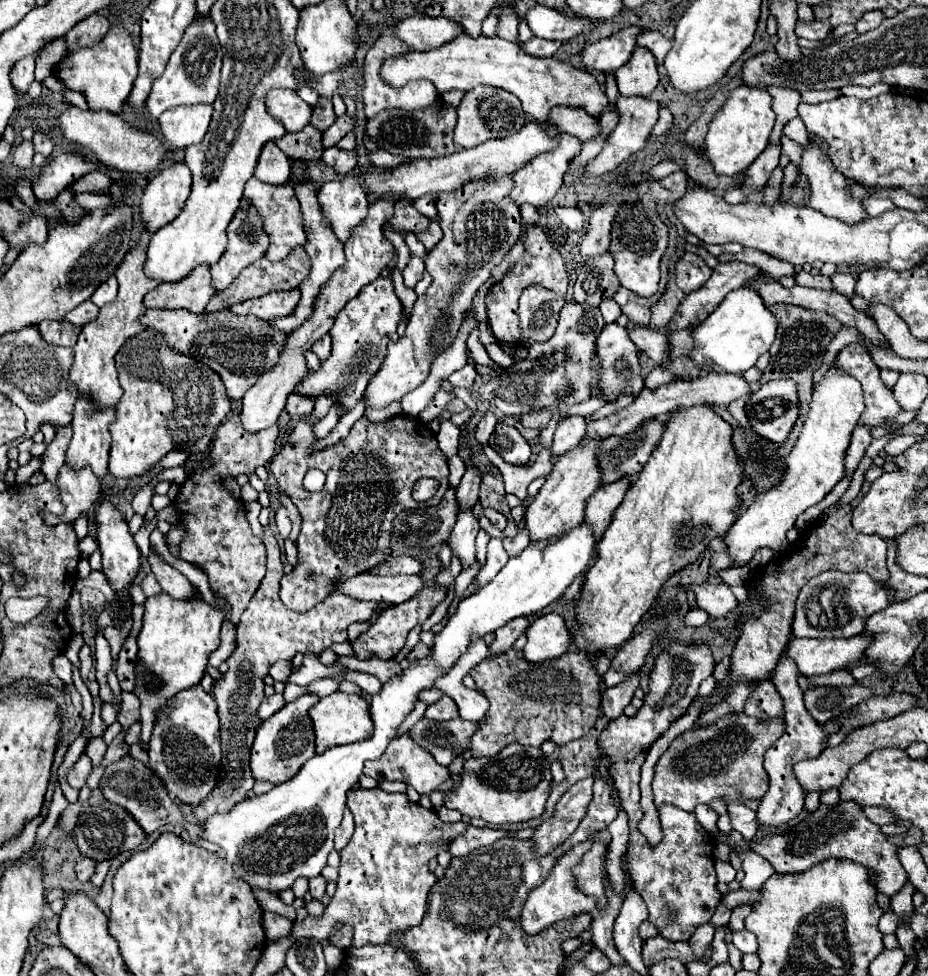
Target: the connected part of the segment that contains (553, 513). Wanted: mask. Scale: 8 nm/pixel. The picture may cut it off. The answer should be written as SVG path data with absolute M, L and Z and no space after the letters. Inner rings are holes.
M602 440L582 442L580 446L558 458L554 470L546 476L546 484L524 512L524 528L528 530L530 544L562 536L584 520L584 502L600 488L600 470L596 464L596 448L600 446L600 442Z

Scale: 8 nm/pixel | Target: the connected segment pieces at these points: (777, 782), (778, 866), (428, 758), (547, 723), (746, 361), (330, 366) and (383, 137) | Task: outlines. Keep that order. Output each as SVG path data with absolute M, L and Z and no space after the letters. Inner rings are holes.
M782 652L770 680L776 686L776 690L780 692L780 696L784 698L786 728L784 728L784 734L768 748L768 752L764 756L764 768L770 776L770 788L762 796L760 806L758 806L758 824L768 826L768 828L778 828L802 812L806 792L804 792L804 788L800 788L800 782L796 780L796 774L792 772L792 766L800 760L820 756L820 752L826 746L824 744L824 738L826 738L824 728L820 724L816 724L816 720L812 720L812 716L808 716L808 710L804 708L802 690L798 686L798 676L800 676L800 672L798 672L796 664L792 664L792 660L788 660L788 656L784 656L784 652Z
M852 800L838 802L834 806L820 804L818 810L808 814L804 822L796 824L784 834L768 834L762 838L754 838L750 842L750 848L756 854L764 856L778 874L804 872L826 858L846 858L870 868L872 886L876 888L876 892L882 892L886 896L894 896L908 882L908 874L898 860L900 846L890 844L888 836L880 830L880 826L866 818L866 814L862 812L862 804L852 804Z
M402 734L398 736L390 746L388 750L384 752L384 756L380 756L378 760L372 760L372 762L366 762L364 764L364 774L374 778L376 782L382 782L382 780L400 780L408 786L412 786L418 794L432 794L434 790L438 790L448 778L450 778L450 772L446 766L440 766L434 756L424 750L424 748L418 748L418 744L410 738L410 734Z
M516 650L482 660L470 676L490 702L480 730L472 736L472 756L496 756L512 742L542 746L546 740L562 746L584 736L600 716L600 676L584 656L570 650L548 662L526 662Z
M738 288L730 292L718 310L694 330L694 348L690 352L690 358L706 372L716 372L718 368L720 372L742 374L756 364L758 356L770 350L776 328L778 322L766 308L762 296L752 288Z
M378 276L336 314L334 320L342 320L342 330L336 326L332 328L332 354L328 360L320 362L318 372L306 372L306 378L294 388L292 394L302 392L304 396L314 398L332 394L332 398L340 404L340 416L344 416L358 404L358 400L364 396L368 380L380 370L380 364L386 356L386 346L390 340L398 340L396 328L404 318L406 314L400 298L394 292L392 280Z
M440 98L436 104L424 110L404 112L398 108L388 108L384 112L378 112L374 118L366 120L370 140L376 142L380 150L404 158L438 158L456 152L456 146L452 142L454 126L456 126L456 108L440 102Z

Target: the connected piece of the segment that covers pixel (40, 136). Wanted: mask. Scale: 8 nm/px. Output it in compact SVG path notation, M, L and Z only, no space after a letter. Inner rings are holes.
M36 132L32 142L34 142L34 150L40 152L40 154L44 154L44 156L50 156L50 152L52 152L54 146L56 146L54 140L52 140L50 136L46 136L44 132Z

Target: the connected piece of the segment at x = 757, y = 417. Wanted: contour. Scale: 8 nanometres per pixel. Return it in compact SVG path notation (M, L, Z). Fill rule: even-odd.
M772 380L746 400L746 416L762 438L782 444L798 418L796 382Z

